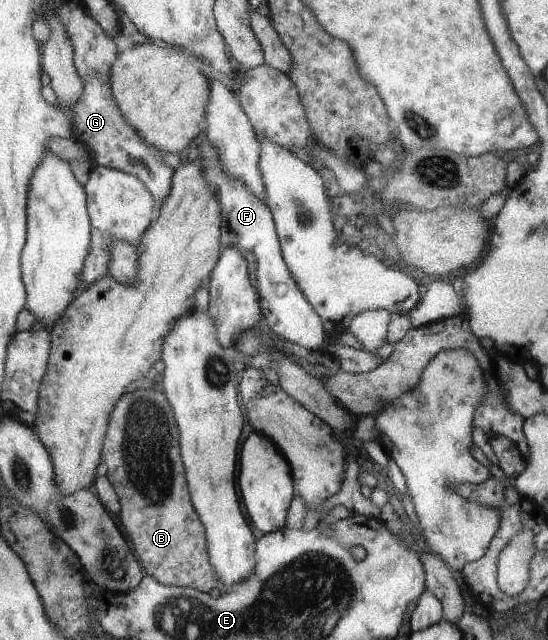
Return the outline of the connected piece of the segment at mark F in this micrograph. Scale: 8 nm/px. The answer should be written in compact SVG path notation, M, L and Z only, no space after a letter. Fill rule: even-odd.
M205 140L200 142L198 147L201 174L207 182L208 190L216 197L217 208L226 226L226 232L232 234L230 247L250 251L256 256L258 262L256 290L261 315L266 320L268 328L279 338L303 345L306 350L315 352L328 346L330 342L326 335L327 325L310 306L284 262L270 209L243 182L223 169L220 150L216 146Z

